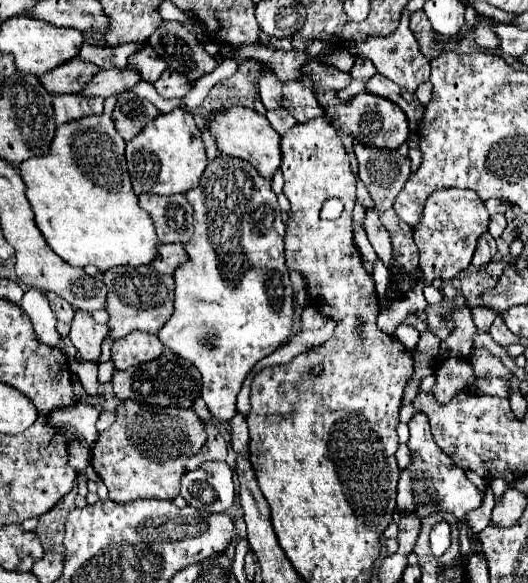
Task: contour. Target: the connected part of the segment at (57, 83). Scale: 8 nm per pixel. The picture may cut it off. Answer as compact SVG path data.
M79 57L71 59L71 63L63 63L63 67L55 67L55 71L47 71L39 81L49 93L79 93L93 79L97 65L87 63Z

